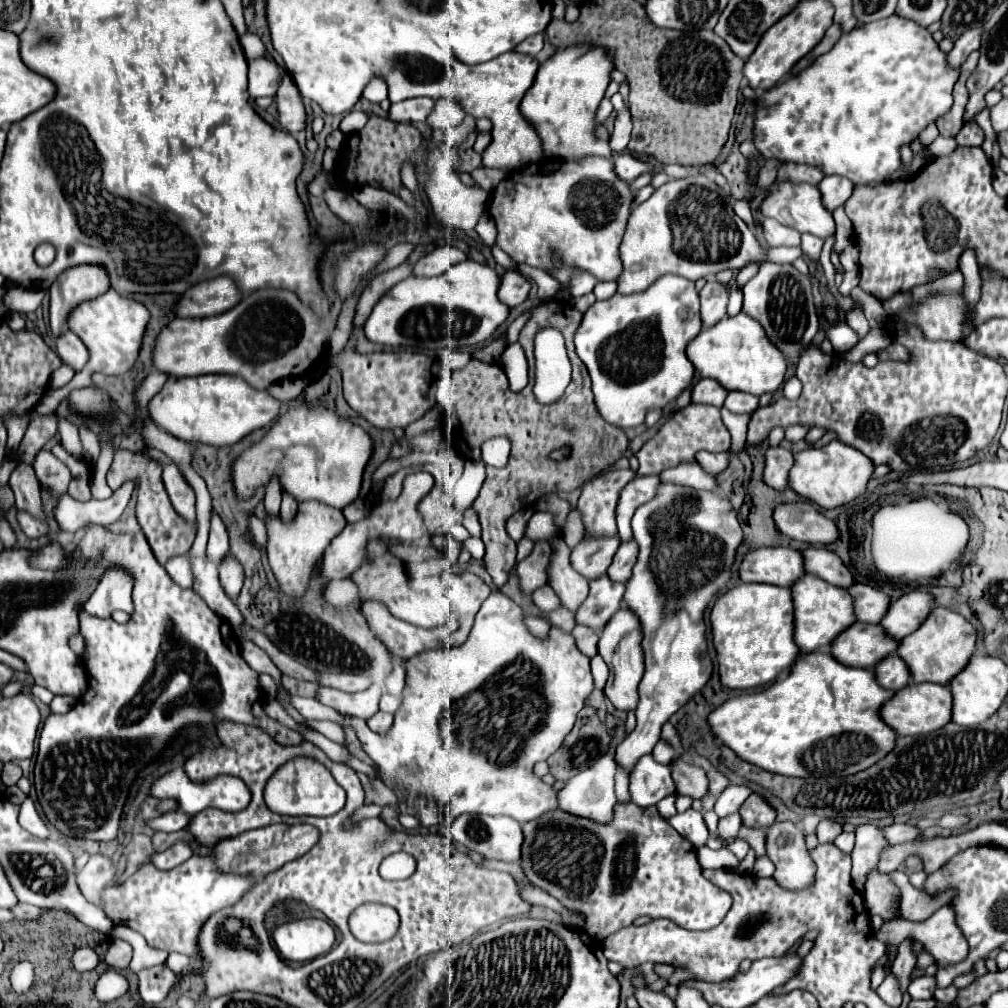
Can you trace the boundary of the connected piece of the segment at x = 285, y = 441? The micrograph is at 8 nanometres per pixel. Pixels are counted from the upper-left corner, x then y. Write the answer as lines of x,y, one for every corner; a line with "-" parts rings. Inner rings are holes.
299,402
299,404
291,406
257,444
243,450
233,460
231,476
233,476
235,496
239,502
245,502
259,488
265,488
273,476
277,476
283,492
293,496
299,504
303,504
307,500
319,500
319,502
335,508
337,496
359,496
361,476
363,476
363,468
371,456
371,446
373,446
373,442
371,442
369,434
361,426
339,416
333,408
327,408
327,406
315,404
315,402

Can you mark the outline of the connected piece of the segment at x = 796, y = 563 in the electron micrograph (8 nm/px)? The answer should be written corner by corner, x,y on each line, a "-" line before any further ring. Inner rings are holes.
757,548
745,554
739,576
743,582
765,582
791,588
805,576
805,558
793,548

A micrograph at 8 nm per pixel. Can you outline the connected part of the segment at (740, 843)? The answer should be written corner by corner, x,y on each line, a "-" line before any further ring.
736,838
727,844
727,848
729,848
729,850
731,850
731,852
733,852
733,854
735,854
739,860
743,860
750,846
745,840

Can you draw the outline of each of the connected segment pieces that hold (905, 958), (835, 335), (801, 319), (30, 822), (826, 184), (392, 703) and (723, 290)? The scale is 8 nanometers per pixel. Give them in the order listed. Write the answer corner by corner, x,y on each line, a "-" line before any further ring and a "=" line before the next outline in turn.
903,940
899,944
899,952
897,952
897,960
893,962
893,976
897,978
897,984
901,988
901,992
907,992
907,986
911,984
911,972
915,968
915,954
911,952
911,942
=
839,320
837,324
831,324
827,328
827,338
831,340
835,352
841,352
841,354
849,352
859,342
857,332
853,328
849,328
847,322
843,322
843,320
=
761,262
759,272
745,284
743,288
743,312
755,318
767,332
767,336
781,348
787,360
795,362
805,350
817,330
819,330
819,316
813,302
813,284
811,276
801,274
791,264
775,264
775,262
=
25,798
25,802
21,804
21,812
19,812
19,824
31,832
37,838
47,838
49,836
49,828
45,826
45,822
41,820
35,804
31,798
=
825,176
819,182
819,190
823,194
823,206
829,212
833,212
835,208
839,208
839,206
843,206
847,202
853,188
855,186
853,186
851,180
845,180
841,176
=
383,692
383,696
381,696
381,700
379,700
379,708
381,710
385,710
385,712
395,712
397,708
399,708
399,702
401,698
399,696
393,696
393,694
387,694
387,692
=
709,278
705,288
699,292
701,296
701,320
703,328
715,326
719,320
727,316
727,300
729,300
729,288
717,282
715,278

